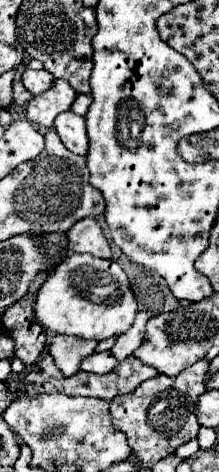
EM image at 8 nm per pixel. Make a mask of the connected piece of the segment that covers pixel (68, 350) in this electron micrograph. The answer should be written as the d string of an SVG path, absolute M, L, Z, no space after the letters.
M53 336L49 342L49 354L55 358L57 368L65 374L71 376L79 370L79 364L85 356L93 354L97 346L97 340L83 340L77 336Z

